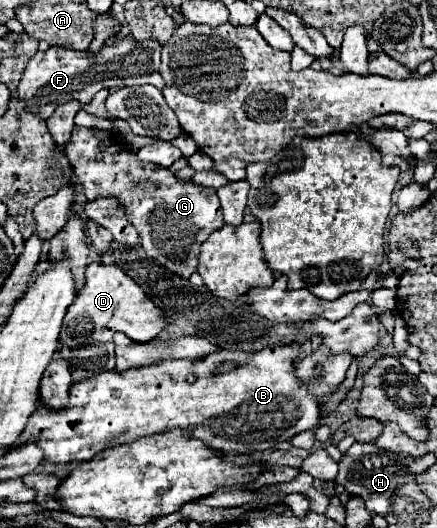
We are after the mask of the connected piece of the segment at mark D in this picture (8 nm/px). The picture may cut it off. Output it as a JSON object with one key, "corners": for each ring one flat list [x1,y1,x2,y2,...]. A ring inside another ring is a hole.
{"corners":[[91,263,85,273,85,287,69,307,61,331,61,343,77,349,87,345,87,341,107,343,113,333,121,331,137,343,153,341,165,329,165,313,147,297,147,293,127,277,117,265]]}

